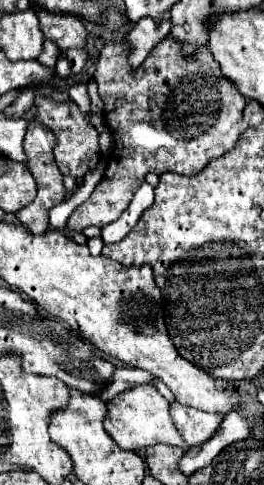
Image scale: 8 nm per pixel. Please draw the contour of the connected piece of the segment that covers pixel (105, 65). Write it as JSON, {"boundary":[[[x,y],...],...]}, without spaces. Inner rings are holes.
{"boundary":[[[172,37],[162,39],[136,71],[128,71],[128,51],[124,43],[108,43],[100,51],[94,79],[98,83],[98,93],[104,101],[106,125],[110,127],[114,137],[114,151],[110,157],[112,165],[106,167],[104,179],[94,189],[90,199],[68,217],[68,231],[76,233],[90,225],[104,227],[106,223],[116,221],[132,201],[136,189],[144,183],[146,173],[162,175],[166,171],[174,171],[180,175],[198,175],[208,163],[208,159],[220,157],[234,147],[236,139],[240,137],[240,131],[246,127],[242,119],[246,99],[240,95],[240,91],[236,91],[236,87],[228,79],[220,75],[220,65],[212,59],[208,47],[202,47],[194,59],[184,59],[182,51],[178,49],[180,45]]]}

